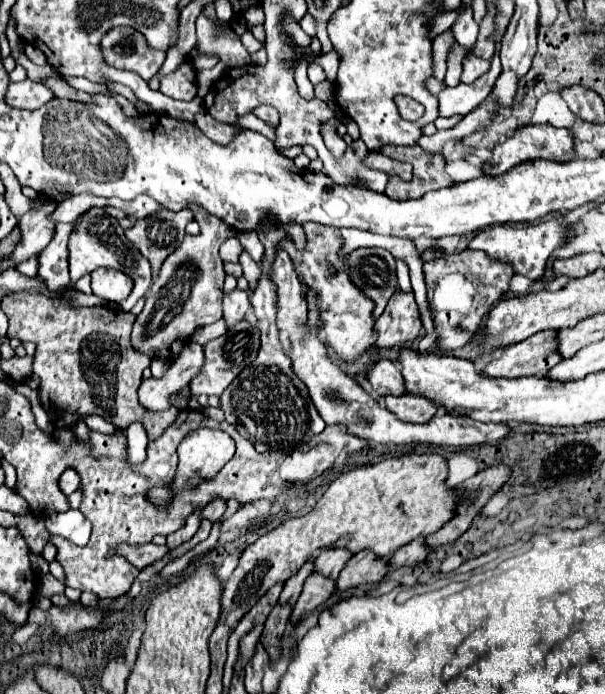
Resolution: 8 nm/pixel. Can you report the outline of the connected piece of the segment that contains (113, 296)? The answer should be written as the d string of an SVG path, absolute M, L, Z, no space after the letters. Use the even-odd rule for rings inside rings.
M97 268L91 274L91 288L93 294L105 298L107 302L121 302L131 294L133 280L127 274L113 270L113 268Z

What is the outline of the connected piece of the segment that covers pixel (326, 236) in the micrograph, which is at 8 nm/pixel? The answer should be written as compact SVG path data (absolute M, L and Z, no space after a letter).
M305 224L303 226L305 234L307 234L307 248L303 252L299 252L295 248L295 244L291 242L291 238L283 238L279 242L277 248L285 248L289 252L289 256L293 258L295 270L301 272L305 276L305 282L309 284L309 288L313 288L319 294L319 304L321 304L321 318L325 322L325 338L327 344L333 348L333 352L353 364L371 344L373 344L373 302L363 296L353 282L349 280L347 274L347 264L343 260L343 256L337 256L337 250L341 248L341 234L337 228L329 228L329 226L321 226L321 224Z

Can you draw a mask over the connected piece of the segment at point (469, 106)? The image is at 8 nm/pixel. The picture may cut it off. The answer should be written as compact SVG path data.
M495 54L491 60L491 70L485 76L481 76L473 84L459 84L455 88L445 88L443 92L439 92L439 116L469 114L489 96L499 72L501 72L501 64L499 64L499 56Z

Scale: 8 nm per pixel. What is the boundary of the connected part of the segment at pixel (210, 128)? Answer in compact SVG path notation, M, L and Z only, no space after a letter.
M206 110L198 112L194 122L203 134L217 144L229 144L229 142L233 142L233 136L243 132L243 128L239 128L239 126L231 126L231 124L213 119L210 114L207 114Z

